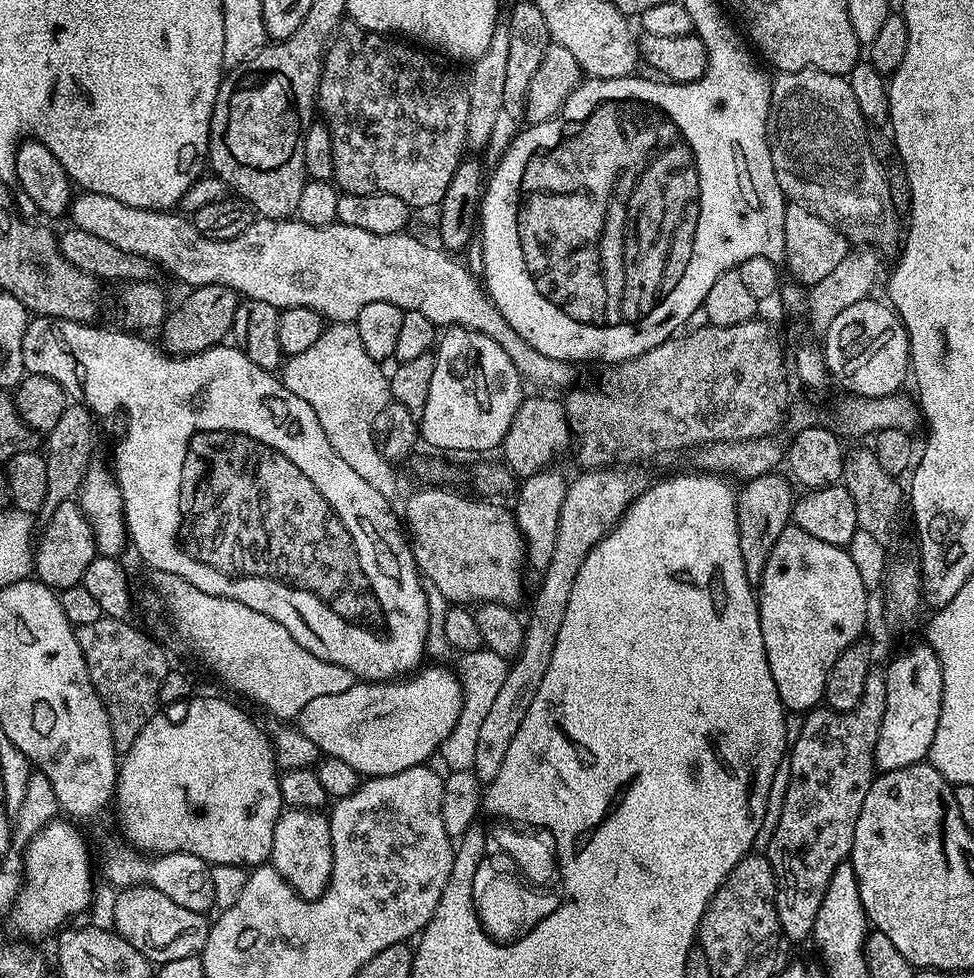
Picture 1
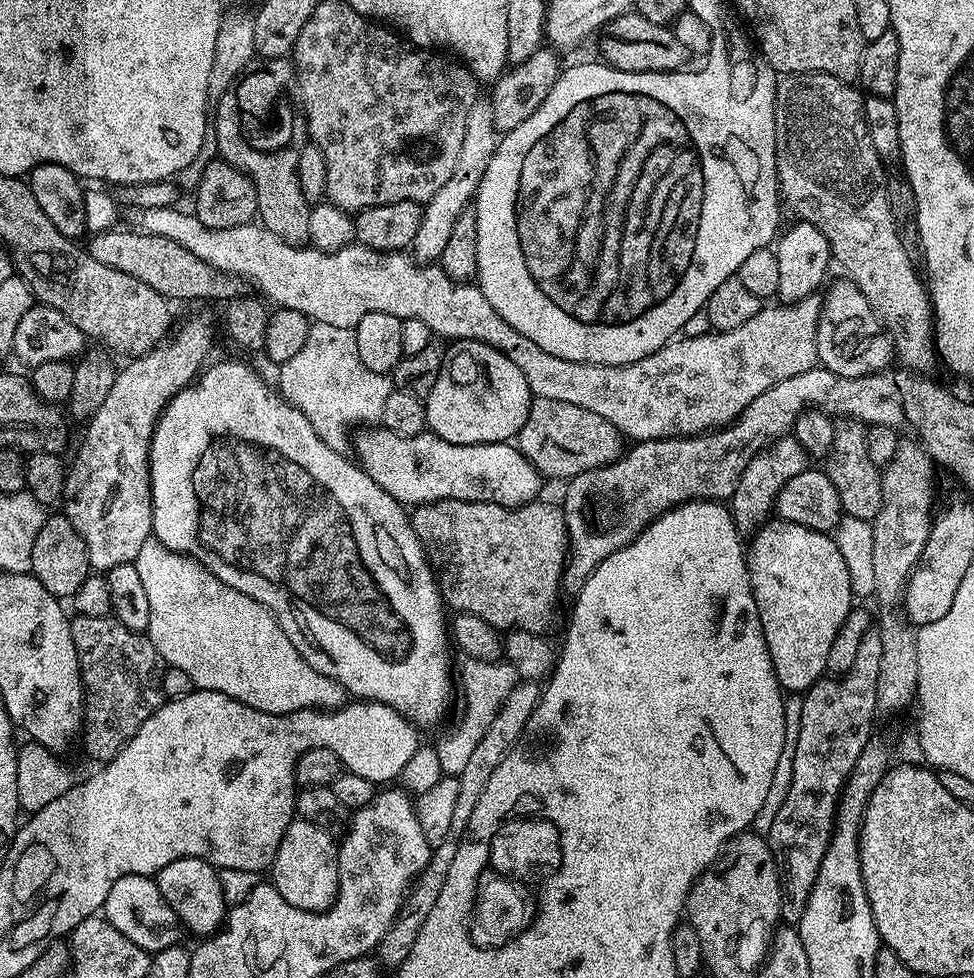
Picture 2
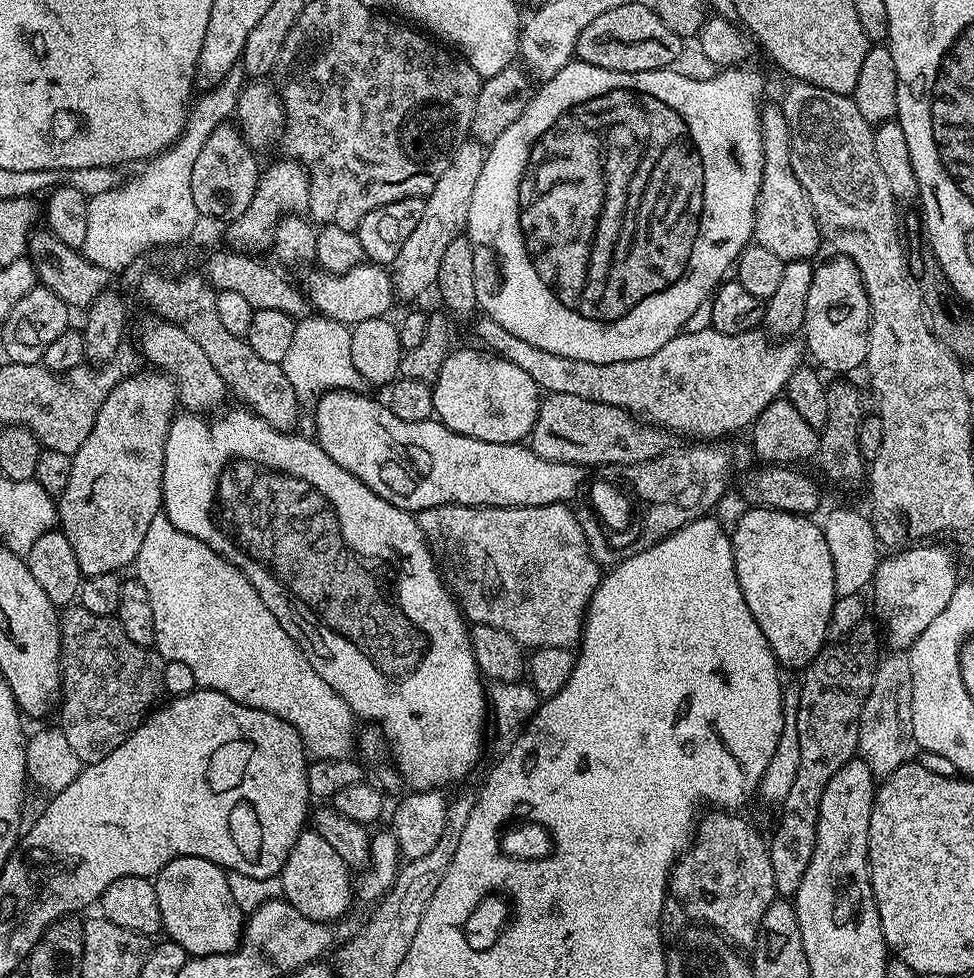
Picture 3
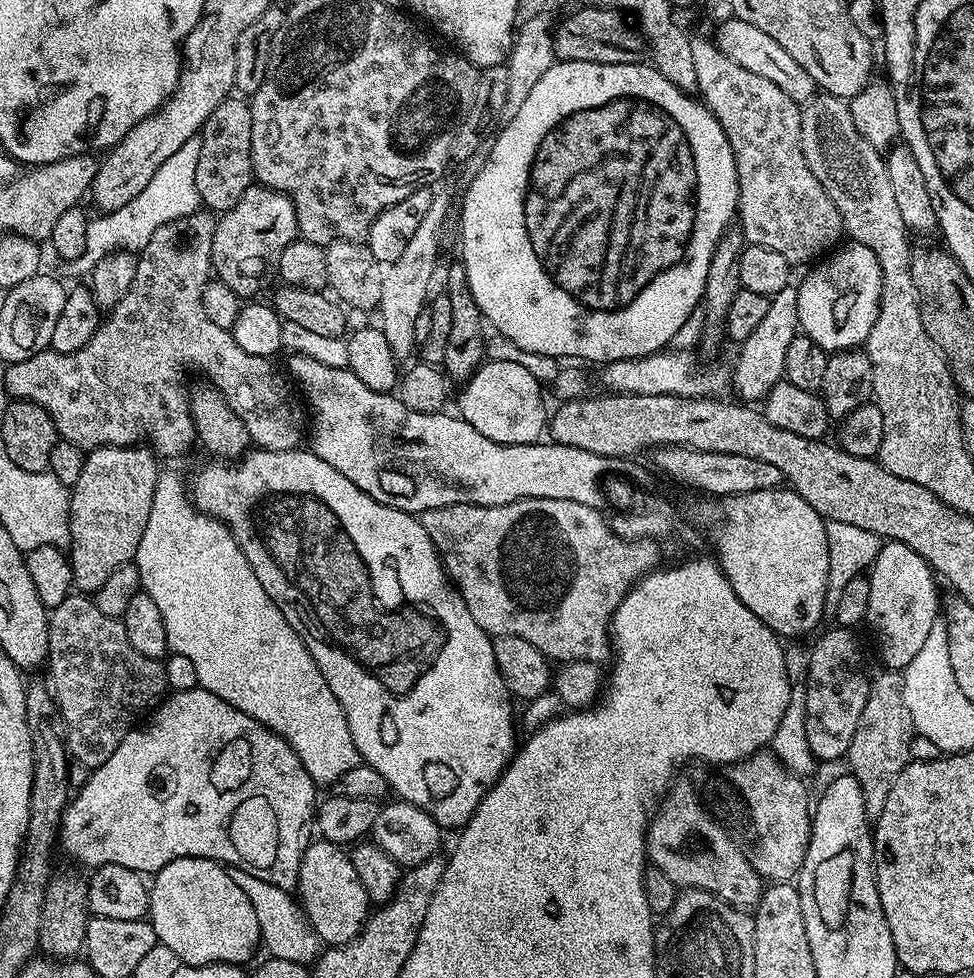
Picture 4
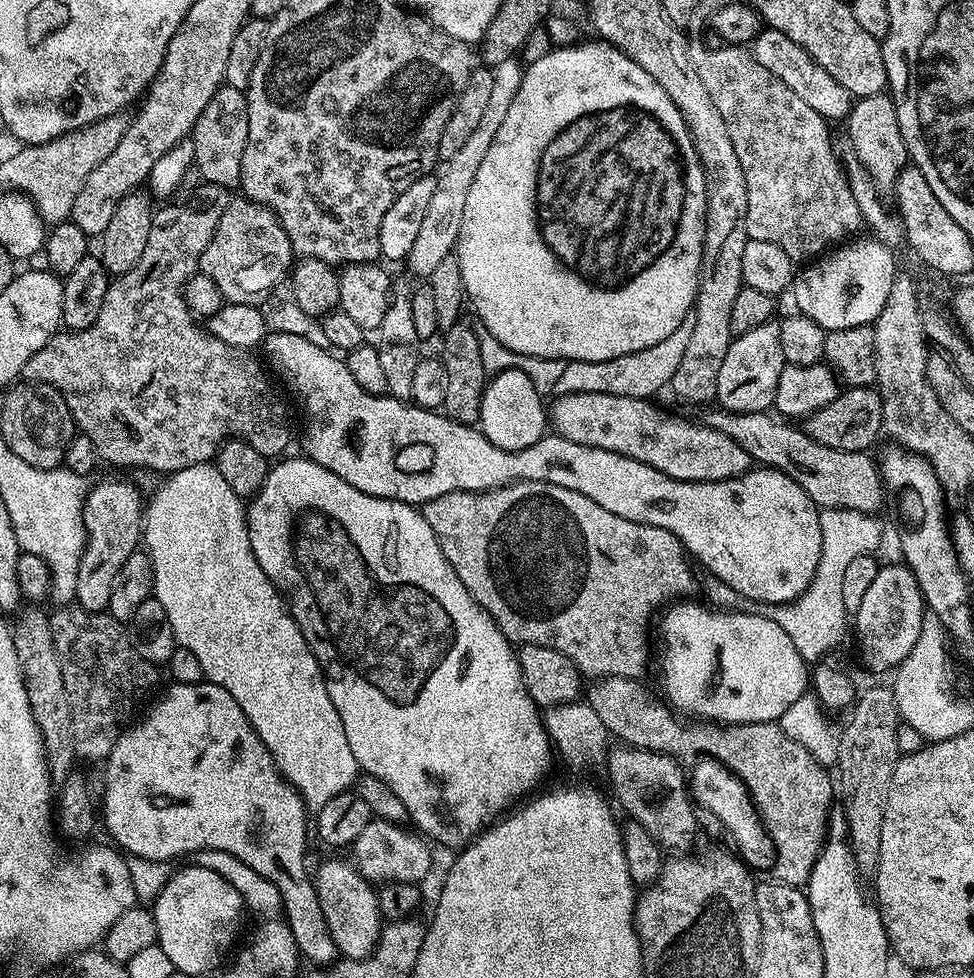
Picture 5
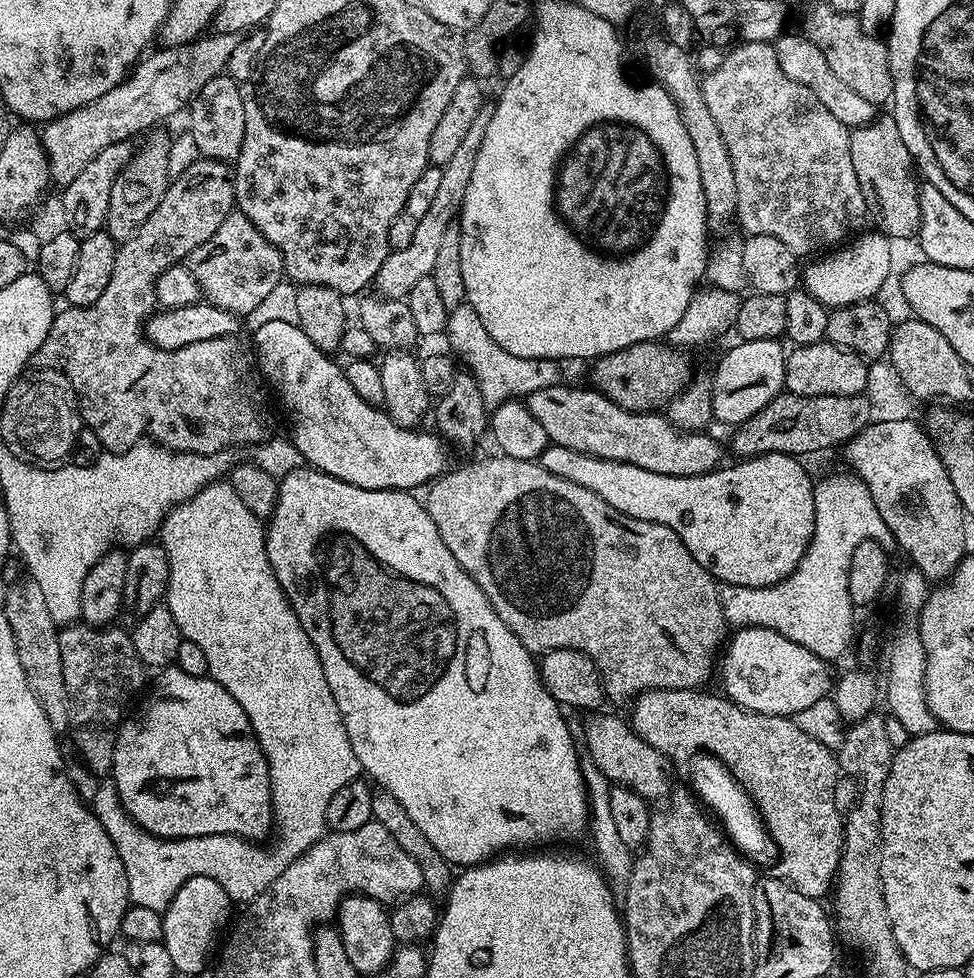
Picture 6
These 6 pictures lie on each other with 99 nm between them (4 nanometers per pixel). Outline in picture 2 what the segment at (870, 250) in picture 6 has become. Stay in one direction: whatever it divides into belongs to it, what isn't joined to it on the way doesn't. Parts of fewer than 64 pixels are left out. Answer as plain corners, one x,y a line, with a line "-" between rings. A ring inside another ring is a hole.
851,282
836,284
825,295
822,300
820,310
820,322
816,327
816,337
818,338
819,363
825,368
829,368
834,374
842,374
846,378
858,378
859,376
871,376
874,372
883,372
889,367
888,364
894,360
894,345
892,337
888,335
883,324
880,323
879,316
866,302
862,290

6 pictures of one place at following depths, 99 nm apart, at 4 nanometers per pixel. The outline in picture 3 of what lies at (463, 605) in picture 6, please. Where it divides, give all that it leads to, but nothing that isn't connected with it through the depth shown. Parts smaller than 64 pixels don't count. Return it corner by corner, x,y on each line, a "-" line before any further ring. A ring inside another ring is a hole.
235,407
230,409
225,416
220,416
217,420
212,421
208,421
208,418
200,414
177,415
173,419
170,430
168,431
168,437
166,438
166,446
164,447
164,503
162,505
162,512
168,516
170,522
178,530
184,531
196,539
200,539
206,546
215,549
216,552
220,553
251,582
254,590
258,594
258,598
262,598
262,602
266,602
270,614
274,614
274,618
278,618
282,630
286,630
286,634
290,634
290,638
294,638
294,642
306,654
310,666
314,666
314,670
318,670
318,674
322,674
322,678
326,678
326,682
330,682
330,686
334,686
334,690
338,690
338,694
342,694
342,698
346,698
346,706
350,706
353,717
360,719
361,716
362,719
369,720
372,723
369,725
379,729
386,741
387,747
390,749
390,756
392,752
393,758
396,759
396,768
404,775
404,780
409,784
407,786
409,789
444,790
447,789
447,784
458,783
475,766
476,759
480,756
480,743
484,740
484,718
486,722
486,713
489,711
489,697
486,695
486,684
480,675
480,668
476,665
474,650
470,646
470,638
468,637
470,628
466,623
466,617
461,605
457,603
452,593
448,591
448,586
444,582
444,577
440,574
437,561
433,560
428,543
424,541
422,530
416,524
415,515
410,512
403,512
398,506
386,502
386,498
378,498
378,494
374,494
374,490
370,490
370,486
366,486
358,478
354,478
354,474
342,470
342,466
338,466
338,462
334,462
334,458
330,458
330,454
326,454
326,450
322,450
315,439
308,437
307,440
306,437
296,436
297,434
293,434
292,432
280,432
274,426
270,426
270,422
266,422
247,407

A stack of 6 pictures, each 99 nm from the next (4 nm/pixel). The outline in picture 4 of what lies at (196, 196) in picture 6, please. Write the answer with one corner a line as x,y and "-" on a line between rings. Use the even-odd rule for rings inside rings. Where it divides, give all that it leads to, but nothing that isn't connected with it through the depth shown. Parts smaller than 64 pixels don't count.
198,210
194,214
190,214
186,218
182,218
181,220
175,220
174,222
170,222
166,226
162,226
158,230
154,230
154,238
150,238
150,242
142,249
139,253
138,259
136,261
136,273
134,274
134,282
130,282
130,290
126,294
126,298
122,298
122,302
118,302
118,306
114,306
110,311
103,317
101,326
99,330
94,334
94,338
90,338
90,342
86,342
86,346
82,346
82,350
74,350
74,354
58,354
57,352
53,352
51,350
45,350
43,352
39,352
38,354
34,354
28,360
23,360
22,362
18,362
17,364
8,364
5,367
4,372
4,384
2,384
3,391
7,392
9,397
15,398
17,400
29,400
30,402
34,402
38,406
42,406
49,412
52,416
53,422
56,424
56,435
59,439
65,440
66,442
70,442
74,446
78,446
79,448
85,450
91,450
93,448
103,448
104,446
122,446
123,448
130,448
136,445
139,445
143,442
147,447
151,448
153,452
156,453
157,457
164,458
164,456
180,456
184,451
187,450
188,447
191,446
192,440
197,439
196,427
194,426
194,422
192,421
192,416
188,413
188,394
189,389
187,387
184,388
184,368
197,368
198,371
201,372
203,379
207,381
207,383
211,384
213,388
222,393
224,396
224,400
227,402
231,408
238,414
238,418
242,418
242,422
246,426
246,430
248,431
251,443
255,445
257,448
265,448
266,450
274,450
277,452
278,450
290,450
291,448
300,448
302,442
300,439
305,439
306,436
306,416
299,412
296,409
296,400
292,397
292,388
293,385
290,383
289,377
285,375
283,371
276,372
276,368
272,365
273,361
269,359
267,356
259,356
258,354
246,354
246,350
242,350
242,346
238,346
238,342
234,342
234,338
232,337
231,331
229,329
223,328
222,326
217,326
215,322
210,322
210,318
206,318
206,306
204,305
204,287
207,286
210,277
213,275
212,270
212,235
214,234
214,230
216,229
217,217
213,215
213,213
207,210

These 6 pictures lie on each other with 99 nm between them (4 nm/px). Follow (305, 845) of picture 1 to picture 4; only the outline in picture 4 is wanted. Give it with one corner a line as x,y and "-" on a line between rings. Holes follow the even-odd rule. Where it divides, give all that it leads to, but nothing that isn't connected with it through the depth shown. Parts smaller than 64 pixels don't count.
323,838
313,839
306,854
302,854
296,889
299,907
311,931
325,945
348,944
359,936
370,915
370,903
358,873
351,864
349,853
341,845

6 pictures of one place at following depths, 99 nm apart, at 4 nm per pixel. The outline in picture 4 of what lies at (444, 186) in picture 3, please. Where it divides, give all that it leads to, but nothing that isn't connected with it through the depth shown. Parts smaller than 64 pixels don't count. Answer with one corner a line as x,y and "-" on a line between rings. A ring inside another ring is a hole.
437,191
430,202
430,210
426,218
418,226
418,231
410,237
410,242
406,245
406,250
398,257
398,262
387,265
382,278
382,298
378,309
378,327
382,334
386,334
386,342
390,342
390,350
396,355
397,361
404,362
408,355
417,351
418,345
414,338
414,321
418,319
418,314
426,310
426,305
430,300
432,288
432,275
436,272
436,263
440,260
440,231
444,228
444,219
448,216
448,196
444,192

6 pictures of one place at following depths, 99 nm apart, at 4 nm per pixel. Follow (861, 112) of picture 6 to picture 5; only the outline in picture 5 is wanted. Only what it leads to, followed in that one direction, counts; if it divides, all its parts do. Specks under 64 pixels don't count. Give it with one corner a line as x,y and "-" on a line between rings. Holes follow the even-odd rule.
761,27
750,43
750,51
758,66
766,66
766,70
770,70
774,78
786,82
786,86
790,86
790,90
794,90
794,94
798,94
798,98
802,98
802,102
810,106
810,110
818,110
818,114
822,114
829,122
847,121
854,103
850,90
846,90
842,82
830,78
830,74
826,74
826,70
822,70
822,66
818,66
814,58
810,58
810,54
806,54
796,42
790,42
790,38
782,34
782,30

